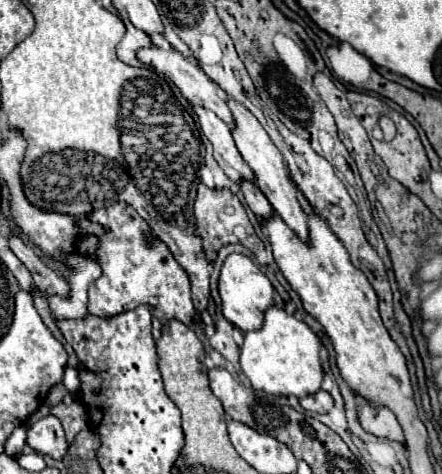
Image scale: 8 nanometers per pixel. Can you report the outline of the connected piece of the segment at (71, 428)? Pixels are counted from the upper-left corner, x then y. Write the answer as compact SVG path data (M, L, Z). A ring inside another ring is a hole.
M59 403L55 407L49 407L49 405L41 405L27 421L25 421L25 427L31 427L37 419L45 417L45 415L55 415L61 419L63 423L63 429L67 433L67 443L71 443L75 439L75 435L83 429L89 427L89 415L87 415L87 409L83 407L83 403L71 403L69 407Z

